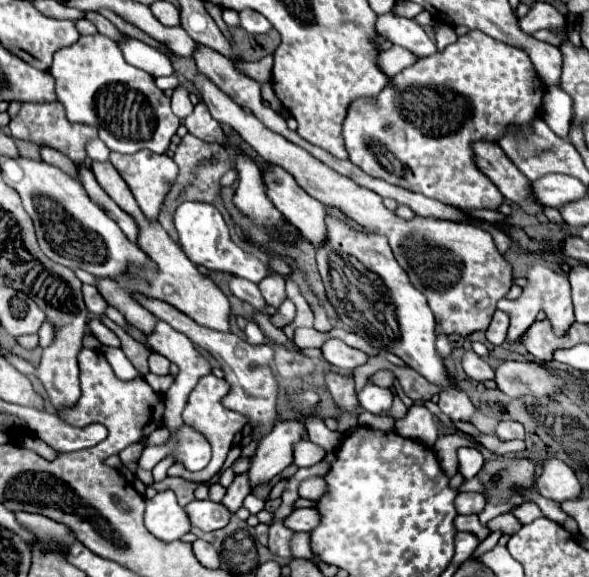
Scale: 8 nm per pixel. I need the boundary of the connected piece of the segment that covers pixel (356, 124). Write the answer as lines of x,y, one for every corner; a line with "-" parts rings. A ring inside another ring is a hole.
468,31
444,51
438,51
432,57
418,59
416,65
410,65
408,69
392,77
390,83
378,93
378,97
360,97
352,101
342,125
348,159
372,177
380,177
392,185
400,185
408,191
444,201
446,205
498,209
504,197
498,187
492,185
492,181
474,165
472,143
478,139
496,143
508,125
522,125
524,129
528,129
530,121
538,117
542,109
544,89
546,85
540,81
540,77
536,77
536,69
528,53
524,53
520,47
494,41
480,31
-
374,143
390,153
374,153

